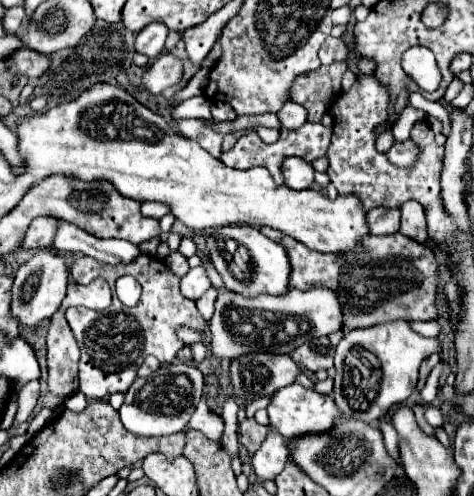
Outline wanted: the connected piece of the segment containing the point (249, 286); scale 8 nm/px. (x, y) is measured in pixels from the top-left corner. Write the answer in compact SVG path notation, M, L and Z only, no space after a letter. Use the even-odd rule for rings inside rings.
M232 224L232 226L222 226L218 230L214 230L208 238L206 238L206 248L210 250L212 262L216 266L216 270L220 272L220 276L224 278L224 284L228 290L238 292L242 296L258 296L258 294L284 294L288 290L288 276L290 276L290 260L286 256L286 250L282 246L278 246L274 240L266 238L258 228L246 226L246 224ZM230 238L242 246L248 248L250 252L250 278L248 280L238 280L232 276L230 272L230 264L224 258L224 240Z

